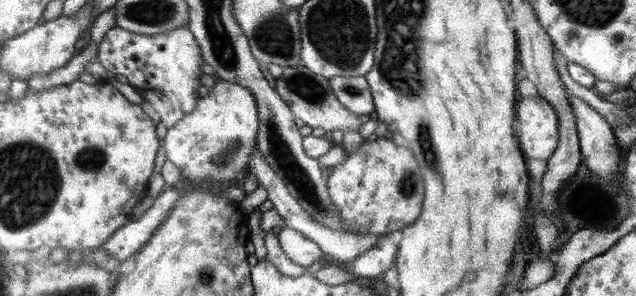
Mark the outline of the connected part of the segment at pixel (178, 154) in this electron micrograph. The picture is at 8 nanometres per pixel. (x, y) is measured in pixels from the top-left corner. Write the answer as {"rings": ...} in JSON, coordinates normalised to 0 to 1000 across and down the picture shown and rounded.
{"rings":[[[340,277],[321,331],[311,331],[297,385],[263,436],[253,493],[292,618],[343,622],[387,581],[396,517],[406,500],[401,486],[406,419],[406,365],[398,321],[376,284]]]}

